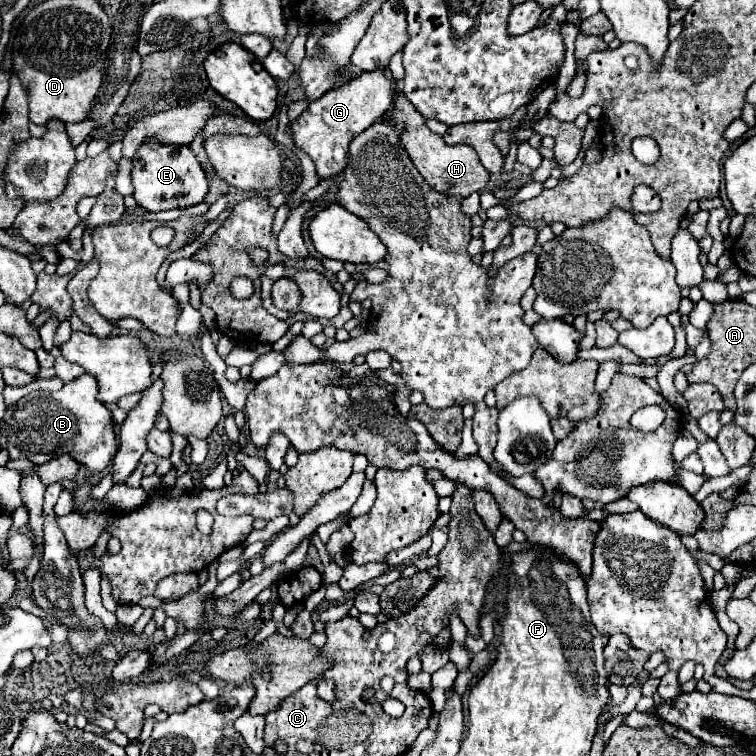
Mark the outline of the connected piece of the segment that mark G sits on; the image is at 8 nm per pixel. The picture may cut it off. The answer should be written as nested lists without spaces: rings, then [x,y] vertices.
[[[375,69],[351,79],[339,89],[327,91],[317,101],[311,101],[309,107],[295,121],[291,121],[289,127],[293,131],[295,149],[307,153],[313,159],[319,179],[333,177],[347,167],[351,139],[379,121],[391,109],[393,91],[395,81],[389,79],[383,69]]]

